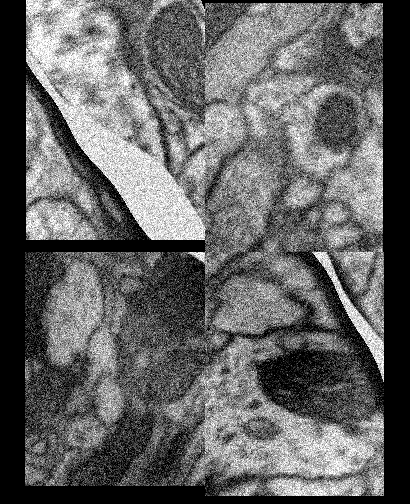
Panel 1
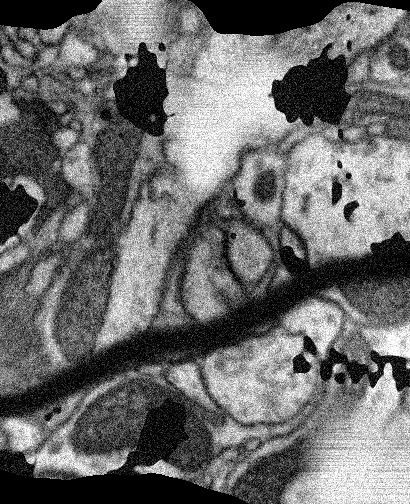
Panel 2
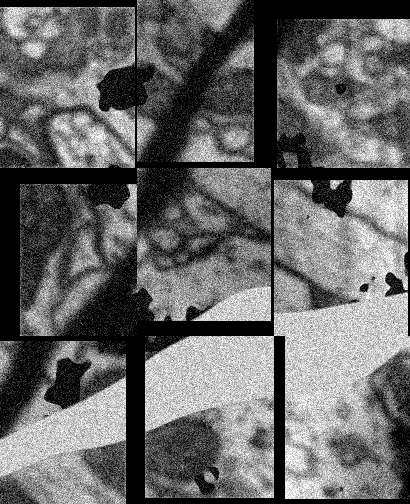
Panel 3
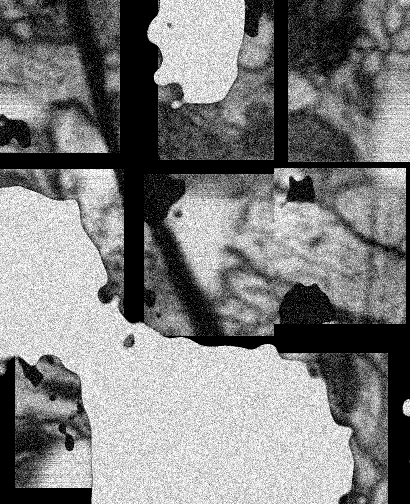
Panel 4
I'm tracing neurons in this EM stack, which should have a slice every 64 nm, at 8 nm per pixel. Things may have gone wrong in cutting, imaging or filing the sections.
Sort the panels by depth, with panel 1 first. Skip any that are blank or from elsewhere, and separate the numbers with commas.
1, 2, 3, 4

